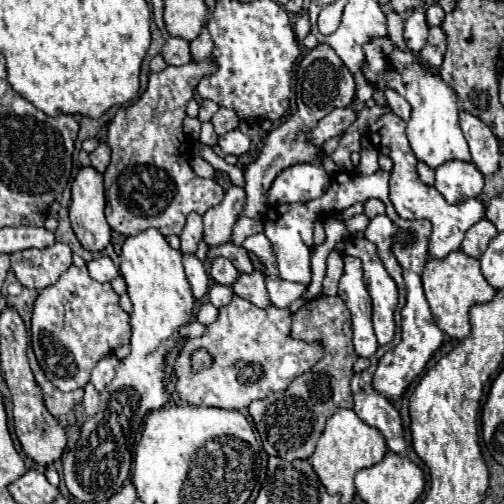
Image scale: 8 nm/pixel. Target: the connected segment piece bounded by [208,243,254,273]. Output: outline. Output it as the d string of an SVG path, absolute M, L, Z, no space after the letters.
M228 243L228 245L220 245L216 249L208 249L208 259L214 259L214 257L226 257L228 261L232 261L232 265L240 273L252 273L254 271L252 261L250 261L244 247L236 247L236 245Z

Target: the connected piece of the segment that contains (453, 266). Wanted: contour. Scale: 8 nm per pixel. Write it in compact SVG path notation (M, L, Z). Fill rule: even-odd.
M454 251L444 259L430 259L424 267L422 283L436 325L444 333L448 333L452 341L462 341L470 337L470 319L468 319L470 307L480 303L490 303L496 295L496 291L484 281L484 275L480 273L480 261L472 257L464 257L464 253L460 251Z

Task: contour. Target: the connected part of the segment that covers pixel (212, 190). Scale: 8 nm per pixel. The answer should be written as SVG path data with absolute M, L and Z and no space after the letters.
M210 55L201 62L190 61L182 67L150 73L144 95L134 105L118 109L110 121L106 143L112 149L112 161L104 173L104 187L106 221L112 231L134 237L154 227L164 237L180 235L190 213L204 215L224 199L224 191L214 179L202 179L192 171L188 159L192 143L182 131L186 103L194 97L200 79L216 69L216 59Z

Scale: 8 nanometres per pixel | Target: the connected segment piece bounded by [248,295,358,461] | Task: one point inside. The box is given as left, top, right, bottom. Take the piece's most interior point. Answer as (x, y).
(289, 423)

